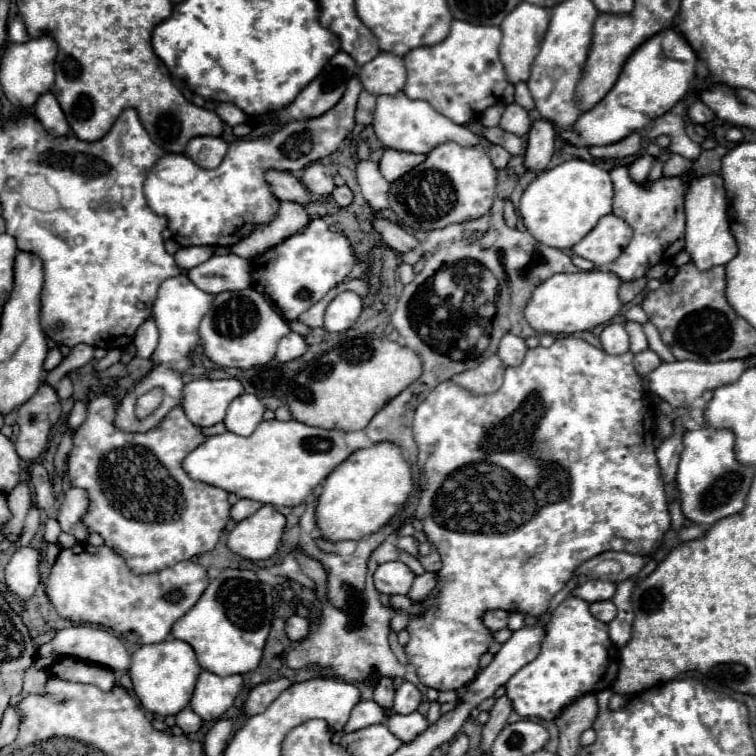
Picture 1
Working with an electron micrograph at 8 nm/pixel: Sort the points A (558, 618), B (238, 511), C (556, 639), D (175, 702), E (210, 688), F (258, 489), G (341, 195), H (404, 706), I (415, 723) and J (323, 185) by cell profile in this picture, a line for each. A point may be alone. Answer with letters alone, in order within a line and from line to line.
A C
B
D
E
F
G
H
I
J

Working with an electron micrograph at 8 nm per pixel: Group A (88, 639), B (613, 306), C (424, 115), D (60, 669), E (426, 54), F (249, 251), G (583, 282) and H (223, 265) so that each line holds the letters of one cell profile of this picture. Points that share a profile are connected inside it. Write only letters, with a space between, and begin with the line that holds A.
A
B G
C
D
E
F
H

